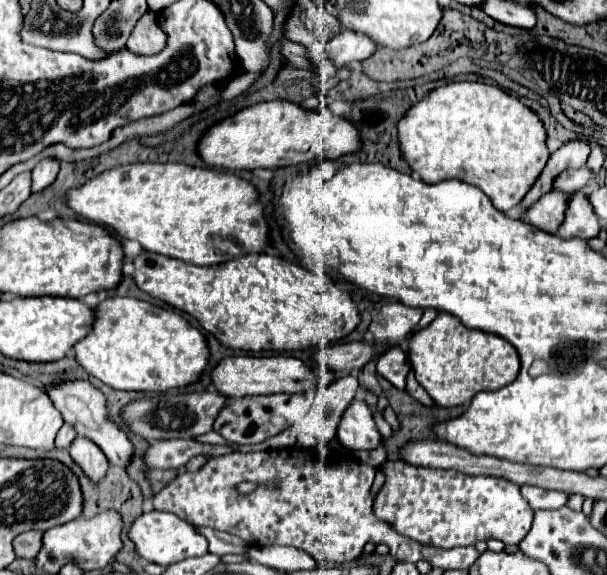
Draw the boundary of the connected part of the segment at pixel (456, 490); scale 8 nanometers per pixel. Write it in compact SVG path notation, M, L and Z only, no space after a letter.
M384 461L378 467L386 481L376 495L374 515L392 523L396 533L424 545L452 549L500 539L518 545L532 525L534 511L522 499L520 487L502 477L466 475L454 469L416 467L404 461Z

